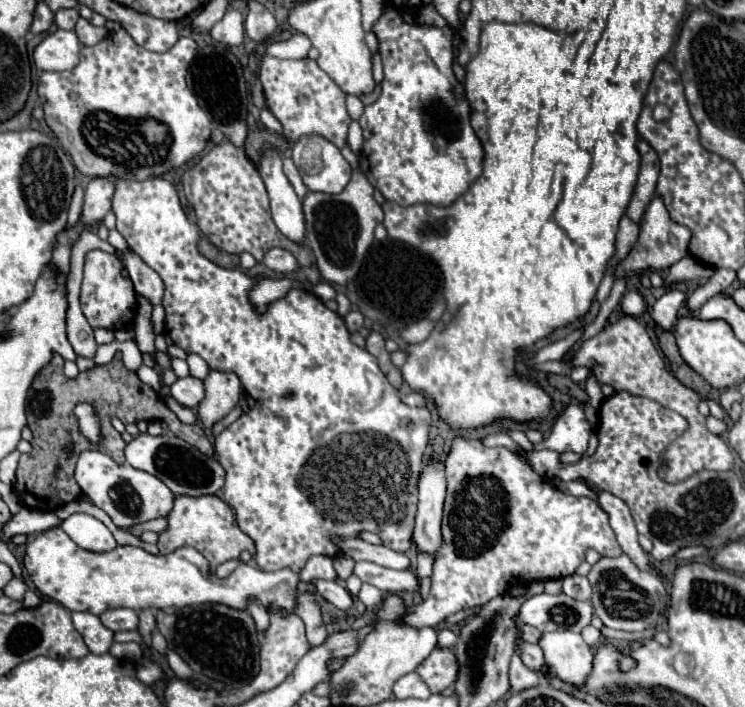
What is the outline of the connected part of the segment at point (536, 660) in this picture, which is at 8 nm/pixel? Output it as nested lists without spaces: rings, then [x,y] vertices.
[[[516,642],[514,650],[516,650],[516,654],[522,658],[522,662],[530,670],[534,670],[534,672],[540,674],[540,666],[544,666],[544,654],[542,654],[542,650],[540,650],[538,644],[532,644],[532,642]]]

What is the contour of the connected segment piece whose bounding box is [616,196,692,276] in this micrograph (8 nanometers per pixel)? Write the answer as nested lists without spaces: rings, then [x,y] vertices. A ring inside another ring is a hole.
[[[654,196],[652,202],[648,204],[642,224],[640,224],[640,236],[636,246],[630,250],[630,254],[618,264],[616,268],[616,276],[632,276],[632,274],[640,274],[646,270],[662,270],[662,268],[670,268],[672,264],[676,264],[678,260],[682,260],[684,256],[692,256],[690,254],[690,240],[692,240],[692,232],[690,228],[676,224],[666,206],[664,200],[660,196]]]

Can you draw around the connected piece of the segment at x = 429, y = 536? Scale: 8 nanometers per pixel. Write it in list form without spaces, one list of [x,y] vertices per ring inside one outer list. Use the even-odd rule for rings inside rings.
[[[430,458],[428,462],[424,462],[418,480],[418,490],[420,490],[420,504],[416,514],[414,544],[420,552],[428,552],[434,556],[442,542],[440,520],[446,496],[446,474],[442,460]]]

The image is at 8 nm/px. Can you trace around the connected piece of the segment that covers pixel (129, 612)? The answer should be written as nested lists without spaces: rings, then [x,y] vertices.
[[[112,608],[100,614],[100,620],[112,632],[120,630],[136,630],[138,628],[138,612],[132,608]]]

